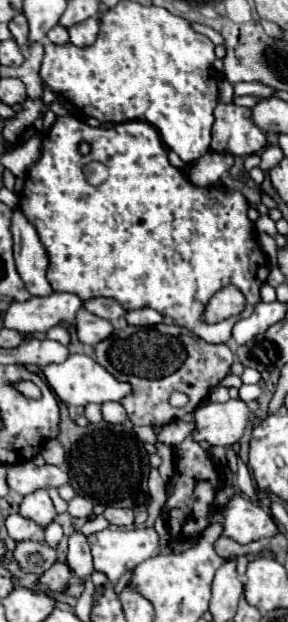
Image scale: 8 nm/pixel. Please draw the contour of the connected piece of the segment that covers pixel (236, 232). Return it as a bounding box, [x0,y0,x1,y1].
[20,116,270,344]

